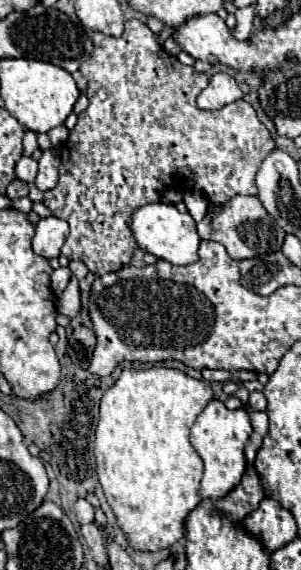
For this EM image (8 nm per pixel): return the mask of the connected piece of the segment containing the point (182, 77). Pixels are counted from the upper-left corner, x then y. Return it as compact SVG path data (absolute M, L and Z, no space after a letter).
M128 20L126 26L124 26L124 34L122 38L112 38L112 36L106 36L106 34L100 34L96 32L92 36L92 42L94 42L94 50L92 54L80 64L80 72L82 76L86 78L88 82L88 90L86 90L86 96L90 100L86 112L82 112L78 116L78 124L70 130L70 136L66 140L66 144L62 146L64 154L66 154L66 160L62 160L60 164L60 180L54 188L46 190L44 192L44 204L48 206L48 210L52 212L52 216L58 216L58 218L64 218L68 224L70 224L70 234L62 246L62 256L66 256L68 260L80 260L88 266L88 270L92 270L92 274L96 276L102 276L102 274L108 274L112 270L120 270L120 266L126 266L130 260L132 260L132 254L136 250L136 240L134 240L134 234L132 234L132 228L130 228L130 220L132 220L132 212L144 204L152 204L152 202L160 202L160 196L164 190L168 188L178 188L178 190L190 190L194 194L202 194L206 200L214 202L214 204L224 204L228 202L230 198L238 196L238 194L256 194L256 184L254 184L254 176L256 176L256 170L260 168L260 162L276 148L276 142L272 138L272 134L268 132L268 128L260 122L256 110L244 102L244 100L236 100L220 110L214 110L214 112L208 112L208 110L200 110L196 106L196 96L208 86L208 76L202 74L202 72L196 72L192 66L184 66L176 56L168 54L160 42L158 42L158 36L140 20Z

